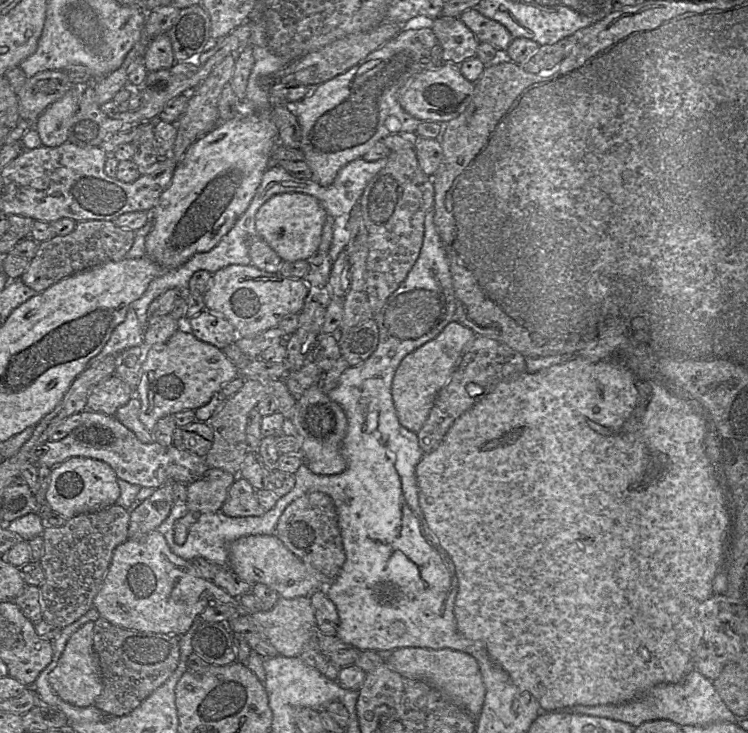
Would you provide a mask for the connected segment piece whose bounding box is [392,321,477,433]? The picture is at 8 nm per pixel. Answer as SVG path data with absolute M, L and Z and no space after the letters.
M457 321L450 322L433 340L403 358L392 382L392 398L400 424L418 433L425 424L441 389L457 368L477 335Z

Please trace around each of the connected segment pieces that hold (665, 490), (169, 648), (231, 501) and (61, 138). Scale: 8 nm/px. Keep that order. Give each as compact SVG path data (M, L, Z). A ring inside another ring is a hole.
M577 357L536 373L525 372L515 378L500 382L481 401L459 417L450 427L440 445L434 451L424 454L418 463L416 480L424 530L433 545L445 556L445 560L448 559L448 564L452 564L457 577L458 592L454 612L458 631L464 637L484 645L492 659L509 674L514 684L537 699L541 712L564 710L574 705L596 706L628 702L656 685L681 682L696 668L696 652L699 651L703 637L703 620L698 614L698 606L701 606L703 601L714 594L713 582L726 560L726 547L732 522L726 494L727 488L724 490L716 469L706 454L707 430L708 422L694 404L671 392L663 383L638 378L619 360L608 359L593 362L583 357Z
M101 617L95 621L93 648L101 666L103 691L94 706L107 716L117 717L127 715L140 706L177 668L179 637L127 630Z
M240 476L229 488L221 512L229 517L259 517L266 513L259 504L256 490Z
M74 86L68 90L59 100L49 105L35 122L35 129L38 132L43 146L56 147L67 141L70 119L79 108L83 86Z

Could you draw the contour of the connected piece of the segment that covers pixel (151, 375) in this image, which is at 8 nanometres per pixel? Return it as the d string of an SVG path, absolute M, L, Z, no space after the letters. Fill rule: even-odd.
M180 326L165 343L146 346L142 378L135 389L140 398L139 419L152 431L160 418L207 404L224 384L239 376L237 366L216 346L196 338Z

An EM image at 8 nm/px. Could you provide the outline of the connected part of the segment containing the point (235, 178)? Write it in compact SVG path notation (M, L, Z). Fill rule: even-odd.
M260 112L221 121L195 141L177 163L169 186L151 212L152 228L146 236L146 256L163 270L169 270L182 265L194 254L215 247L248 208L262 181L278 137L279 131L271 112Z

